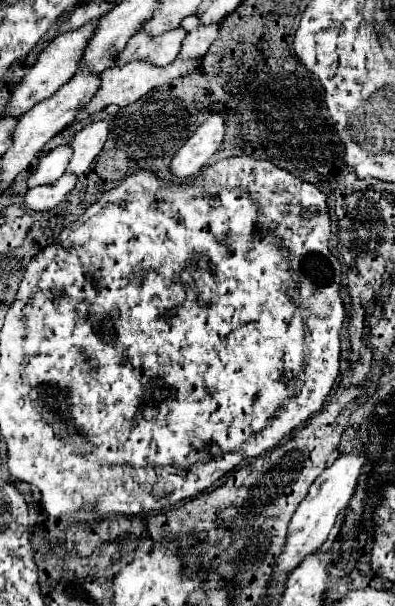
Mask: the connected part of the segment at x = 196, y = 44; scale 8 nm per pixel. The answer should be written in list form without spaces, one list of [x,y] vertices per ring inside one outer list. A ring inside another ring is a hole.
[[[222,21],[210,23],[210,25],[200,25],[198,29],[188,33],[188,39],[184,39],[182,49],[180,49],[180,59],[194,59],[194,57],[204,57],[208,47],[218,39],[222,29]]]

